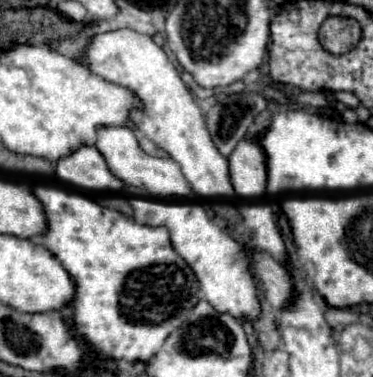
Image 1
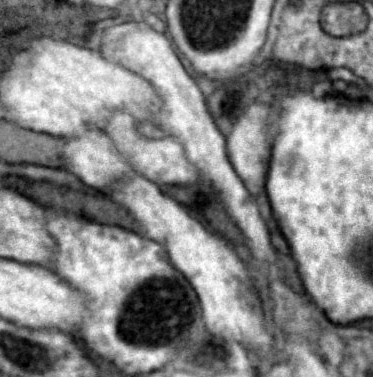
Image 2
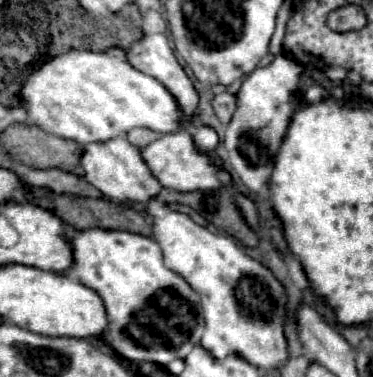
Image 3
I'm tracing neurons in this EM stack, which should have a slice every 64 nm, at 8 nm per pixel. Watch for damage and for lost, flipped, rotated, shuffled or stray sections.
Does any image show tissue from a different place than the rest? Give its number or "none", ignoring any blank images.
none

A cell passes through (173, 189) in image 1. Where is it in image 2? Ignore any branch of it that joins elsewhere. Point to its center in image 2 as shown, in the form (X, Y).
(164, 162)

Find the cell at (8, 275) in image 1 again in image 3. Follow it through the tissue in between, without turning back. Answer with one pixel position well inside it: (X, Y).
(58, 305)

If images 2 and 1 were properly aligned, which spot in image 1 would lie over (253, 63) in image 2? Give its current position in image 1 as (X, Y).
(252, 79)

